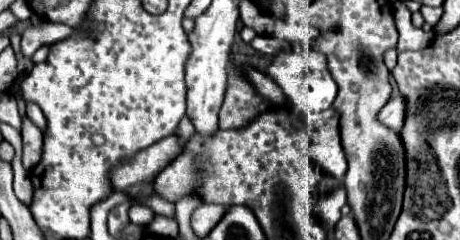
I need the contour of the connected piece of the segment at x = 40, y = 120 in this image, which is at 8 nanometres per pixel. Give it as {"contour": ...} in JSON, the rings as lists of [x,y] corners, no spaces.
{"contour":[[[28,104],[28,106],[26,106],[26,116],[28,116],[42,132],[46,132],[46,118],[44,118],[42,110],[40,110],[36,104]]]}

